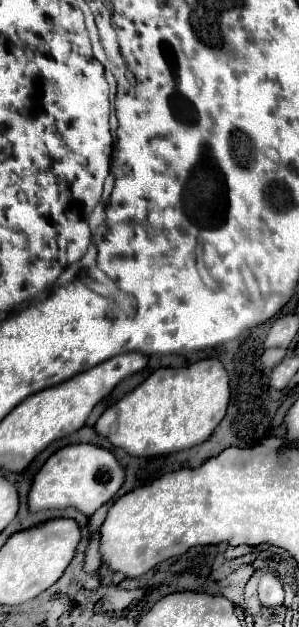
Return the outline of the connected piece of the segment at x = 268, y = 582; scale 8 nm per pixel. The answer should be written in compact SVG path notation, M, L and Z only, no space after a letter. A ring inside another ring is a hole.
M265 573L259 581L259 601L263 607L281 607L283 605L283 587L271 573Z

